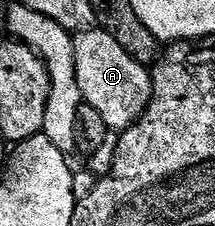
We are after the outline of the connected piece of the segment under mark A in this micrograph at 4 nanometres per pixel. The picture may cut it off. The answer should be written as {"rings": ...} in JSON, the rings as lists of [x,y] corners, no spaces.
{"rings":[[[99,27],[85,29],[73,39],[75,47],[75,79],[79,79],[79,91],[84,104],[95,107],[110,130],[124,131],[132,127],[145,114],[153,94],[150,70],[140,65],[119,42]]]}

